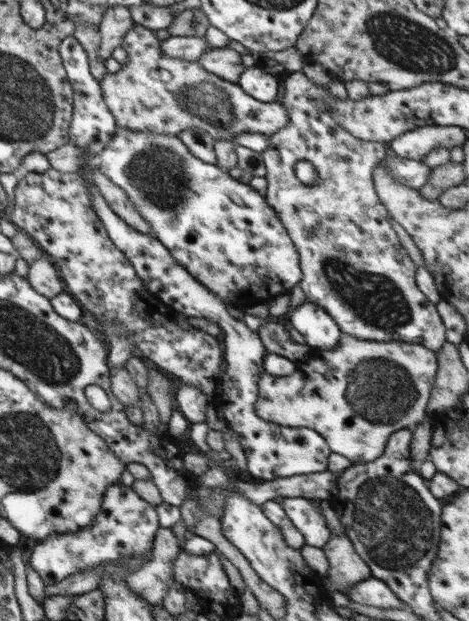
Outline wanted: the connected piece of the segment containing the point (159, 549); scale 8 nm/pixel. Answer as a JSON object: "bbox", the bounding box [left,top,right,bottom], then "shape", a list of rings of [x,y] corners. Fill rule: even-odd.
{"bbox":[127,527,181,604],"shape":[[[160,527],[151,549],[153,560],[141,566],[135,573],[127,575],[127,586],[150,604],[162,604],[169,587],[177,582],[173,576],[173,559],[177,559],[181,549],[171,528]]]}

